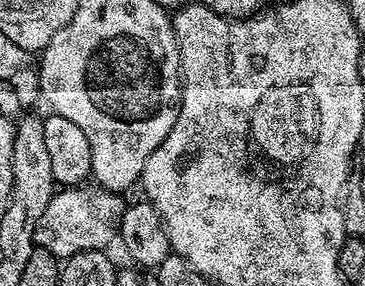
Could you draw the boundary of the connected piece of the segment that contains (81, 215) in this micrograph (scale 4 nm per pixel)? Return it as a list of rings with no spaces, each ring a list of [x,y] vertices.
[[[65,186],[54,191],[39,222],[35,222],[33,242],[58,258],[68,258],[87,250],[105,250],[115,240],[123,211],[122,197],[100,186]]]

